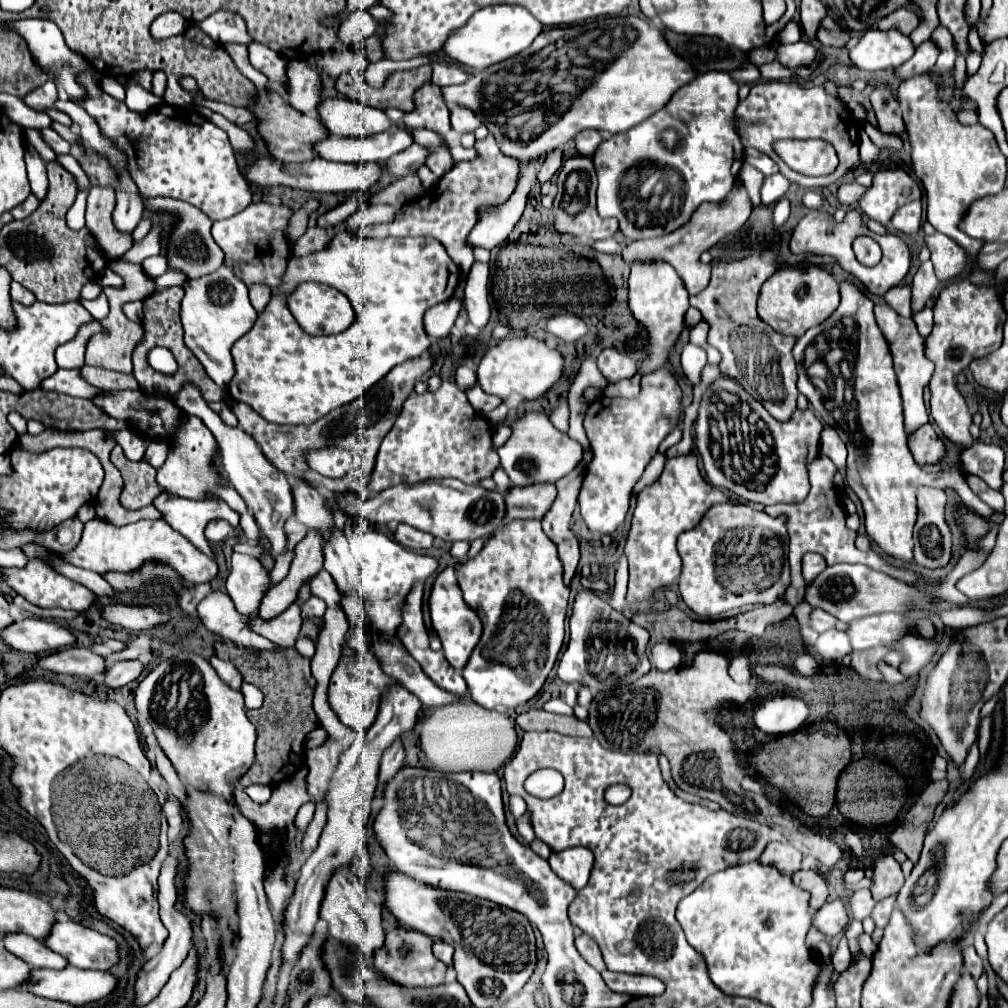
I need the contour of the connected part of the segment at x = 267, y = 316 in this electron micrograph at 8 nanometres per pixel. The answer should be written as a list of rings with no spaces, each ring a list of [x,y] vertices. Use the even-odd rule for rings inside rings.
[[[348,230],[338,232],[330,246],[322,252],[290,258],[286,274],[282,276],[282,288],[278,296],[272,296],[266,308],[258,314],[254,328],[242,336],[234,348],[236,376],[228,386],[232,400],[252,406],[260,416],[274,424],[308,424],[326,416],[336,406],[356,400],[364,390],[376,384],[390,368],[402,364],[402,360],[420,356],[430,348],[428,334],[424,330],[424,312],[440,302],[452,298],[458,284],[460,268],[452,264],[446,248],[430,236],[418,240],[410,237],[398,238],[362,238],[350,236]],[[300,282],[320,282],[340,290],[352,304],[356,312],[354,324],[332,336],[310,336],[304,330],[298,330],[298,322],[288,310],[288,296]]]

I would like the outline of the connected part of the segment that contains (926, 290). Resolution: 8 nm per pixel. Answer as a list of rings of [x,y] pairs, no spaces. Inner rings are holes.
[[[924,262],[914,274],[914,282],[912,282],[912,312],[924,308],[926,300],[932,298],[936,286],[938,286],[938,278],[934,274],[932,262]]]

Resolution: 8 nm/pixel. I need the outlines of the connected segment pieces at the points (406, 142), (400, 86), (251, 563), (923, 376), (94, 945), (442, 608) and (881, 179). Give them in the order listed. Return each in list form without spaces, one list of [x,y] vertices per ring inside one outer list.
[[[392,124],[382,134],[368,138],[344,138],[330,134],[326,140],[316,144],[320,158],[334,162],[378,162],[406,150],[412,144],[412,136],[406,128]]]
[[[422,66],[422,68],[414,68],[414,70],[396,70],[390,72],[384,86],[382,88],[370,88],[366,82],[358,86],[358,82],[344,72],[334,88],[336,92],[340,92],[342,96],[350,96],[352,100],[358,100],[362,104],[374,106],[374,108],[400,108],[400,110],[410,110],[414,108],[412,104],[412,96],[414,92],[430,82],[432,76],[432,68],[430,66]]]
[[[232,554],[232,570],[226,580],[226,588],[238,612],[258,612],[262,594],[268,590],[268,572],[262,568],[258,558],[250,554]]]
[[[886,302],[876,304],[874,312],[876,312],[878,326],[882,328],[886,340],[890,344],[892,356],[894,356],[894,370],[898,376],[898,384],[902,390],[902,402],[904,402],[904,424],[906,424],[906,432],[910,432],[912,428],[920,428],[922,424],[928,422],[922,392],[924,392],[924,386],[928,386],[928,382],[932,378],[934,364],[924,356],[924,338],[918,334],[912,318],[904,318],[900,314],[896,314]]]
[[[58,916],[58,922],[44,942],[50,950],[66,956],[76,968],[110,970],[118,964],[118,944],[114,938],[76,924],[66,916]]]
[[[446,568],[434,582],[432,594],[430,594],[430,614],[432,614],[432,626],[436,630],[436,634],[442,640],[442,648],[446,654],[446,660],[450,662],[452,668],[462,670],[474,650],[474,646],[480,640],[482,634],[482,622],[480,616],[476,614],[476,610],[472,610],[464,598],[462,598],[462,590],[456,582],[456,574],[452,568]]]
[[[882,168],[874,174],[872,186],[860,200],[860,208],[872,220],[888,224],[890,216],[894,216],[894,212],[902,204],[918,200],[920,196],[922,196],[920,186],[902,168],[896,170]]]

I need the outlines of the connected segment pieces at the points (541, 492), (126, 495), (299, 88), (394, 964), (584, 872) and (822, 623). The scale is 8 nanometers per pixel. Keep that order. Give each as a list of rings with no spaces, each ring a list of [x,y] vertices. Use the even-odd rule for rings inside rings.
[[[532,484],[530,488],[512,488],[506,494],[506,520],[504,520],[504,524],[508,524],[514,518],[538,518],[540,520],[550,510],[556,496],[558,496],[558,490],[554,484]]]
[[[120,446],[114,448],[114,454],[110,456],[110,460],[122,472],[122,478],[124,478],[124,490],[120,496],[120,502],[124,508],[128,510],[144,508],[152,504],[156,496],[162,494],[162,488],[156,482],[156,470],[146,460],[140,460],[140,462],[128,460]]]
[[[294,60],[288,64],[290,74],[290,106],[302,114],[310,114],[316,110],[320,100],[320,82],[322,74],[308,66],[306,60]]]
[[[394,928],[386,932],[386,948],[382,948],[378,956],[374,956],[374,968],[390,982],[406,988],[440,986],[444,984],[444,972],[446,972],[446,964],[436,960],[436,956],[432,954],[432,938],[420,932],[408,932],[404,928]]]
[[[568,848],[562,852],[552,852],[548,860],[552,870],[572,888],[580,890],[588,884],[594,864],[594,854],[588,848]]]
[[[814,610],[814,612],[810,614],[810,626],[812,626],[814,630],[818,630],[818,632],[824,632],[824,630],[834,628],[836,622],[838,622],[838,620],[836,620],[834,616],[826,614],[824,610]]]

